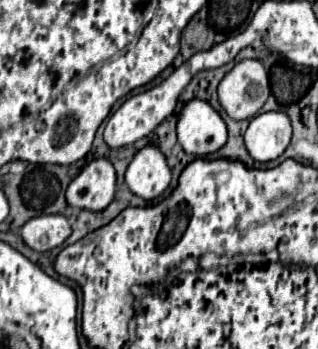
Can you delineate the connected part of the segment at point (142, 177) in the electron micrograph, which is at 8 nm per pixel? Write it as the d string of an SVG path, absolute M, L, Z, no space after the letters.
M156 145L142 147L130 161L124 177L130 191L146 201L164 193L170 185L170 179L172 173L166 165L166 157Z

